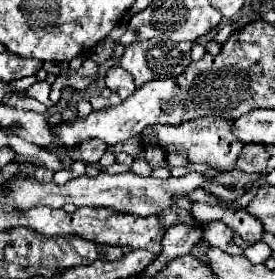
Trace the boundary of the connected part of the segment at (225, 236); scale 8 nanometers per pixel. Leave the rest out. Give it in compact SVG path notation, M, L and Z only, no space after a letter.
M212 221L210 225L206 225L206 241L212 245L212 247L218 247L226 253L240 253L244 255L244 249L234 245L234 239L232 239L232 229L228 229L224 223L220 221Z

